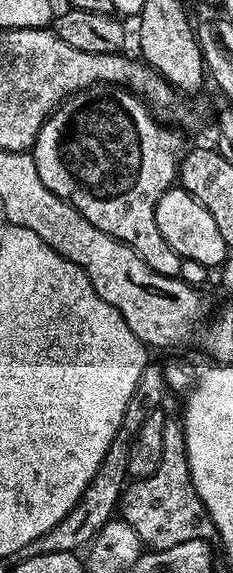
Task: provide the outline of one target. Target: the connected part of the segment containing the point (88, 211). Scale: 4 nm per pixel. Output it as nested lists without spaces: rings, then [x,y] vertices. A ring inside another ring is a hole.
[[[57,107],[48,116],[40,132],[36,134],[36,142],[30,148],[32,160],[35,161],[38,169],[38,177],[45,179],[46,189],[50,189],[60,199],[65,199],[71,207],[78,209],[78,213],[82,213],[82,217],[86,217],[86,221],[90,221],[90,225],[102,229],[102,233],[106,233],[110,237],[122,241],[130,249],[134,249],[138,253],[138,257],[142,257],[142,261],[146,261],[146,265],[154,265],[154,273],[179,276],[181,274],[180,266],[182,266],[180,255],[174,249],[170,249],[166,237],[162,237],[162,233],[158,233],[156,224],[156,202],[160,199],[162,187],[161,184],[156,184],[154,163],[173,162],[172,164],[175,164],[177,162],[178,151],[176,155],[176,139],[171,135],[173,132],[161,126],[158,129],[152,129],[152,137],[144,137],[144,163],[138,185],[128,195],[104,203],[104,201],[98,201],[98,197],[88,197],[90,191],[86,189],[86,185],[82,191],[76,191],[68,181],[66,165],[58,163],[58,157],[54,155],[54,145],[56,145],[62,121],[64,121],[64,111],[61,107]]]

